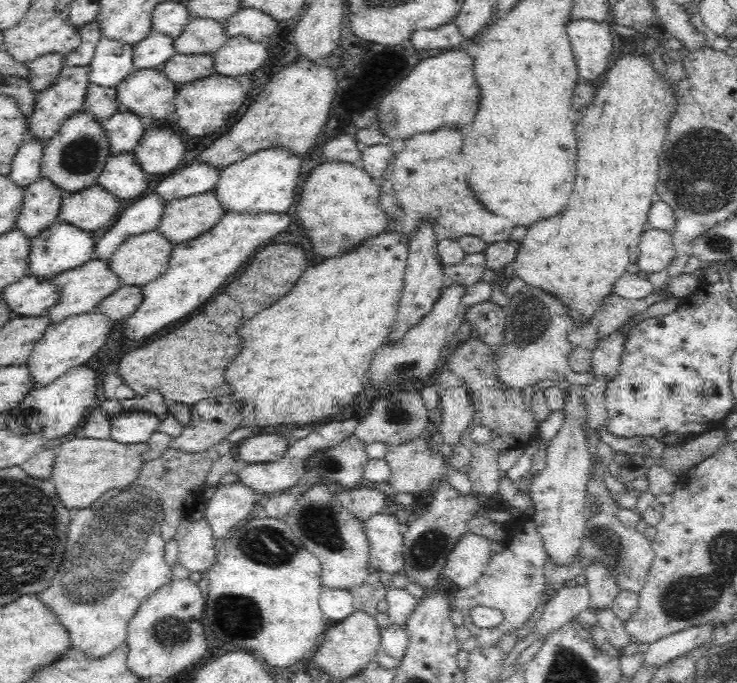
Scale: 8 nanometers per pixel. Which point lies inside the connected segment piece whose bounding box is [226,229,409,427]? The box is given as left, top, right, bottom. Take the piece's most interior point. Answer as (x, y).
(304, 358)

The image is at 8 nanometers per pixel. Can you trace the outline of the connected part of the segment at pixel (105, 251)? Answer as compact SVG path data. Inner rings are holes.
M154 191L148 196L134 202L126 211L122 212L115 225L100 238L97 243L96 259L108 260L112 253L132 234L142 234L148 230L158 229L162 214L169 202Z

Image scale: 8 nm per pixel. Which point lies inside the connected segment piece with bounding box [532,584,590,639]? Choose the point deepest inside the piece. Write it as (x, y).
(565, 605)

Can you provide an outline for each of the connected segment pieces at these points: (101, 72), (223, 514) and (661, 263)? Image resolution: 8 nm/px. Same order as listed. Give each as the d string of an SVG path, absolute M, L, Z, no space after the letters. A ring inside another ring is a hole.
M102 37L96 45L94 58L90 65L90 83L100 86L117 86L123 78L134 72L133 45L121 39Z
M238 480L231 485L219 486L213 497L204 501L205 517L212 525L218 543L247 520L259 497L258 492Z
M646 228L635 245L638 247L637 264L644 274L660 272L676 254L671 234L656 228Z

